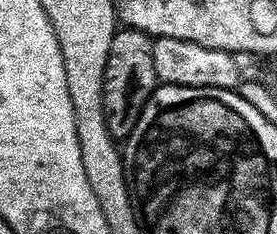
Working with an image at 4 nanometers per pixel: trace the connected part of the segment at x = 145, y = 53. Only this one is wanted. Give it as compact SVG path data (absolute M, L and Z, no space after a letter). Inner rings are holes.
M127 27L117 28L114 39L110 39L110 55L106 59L106 75L102 83L104 110L108 116L108 130L114 139L126 139L142 115L142 107L150 99L158 84L152 54L153 38L147 33Z

